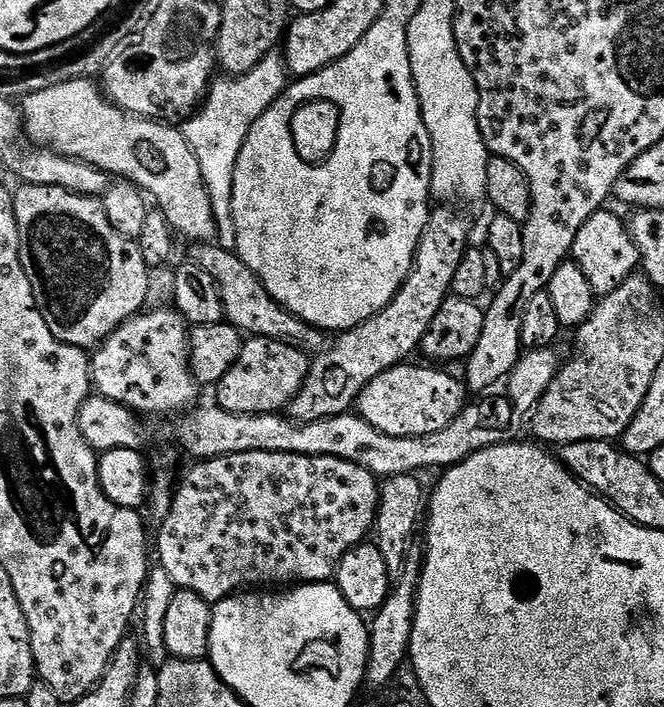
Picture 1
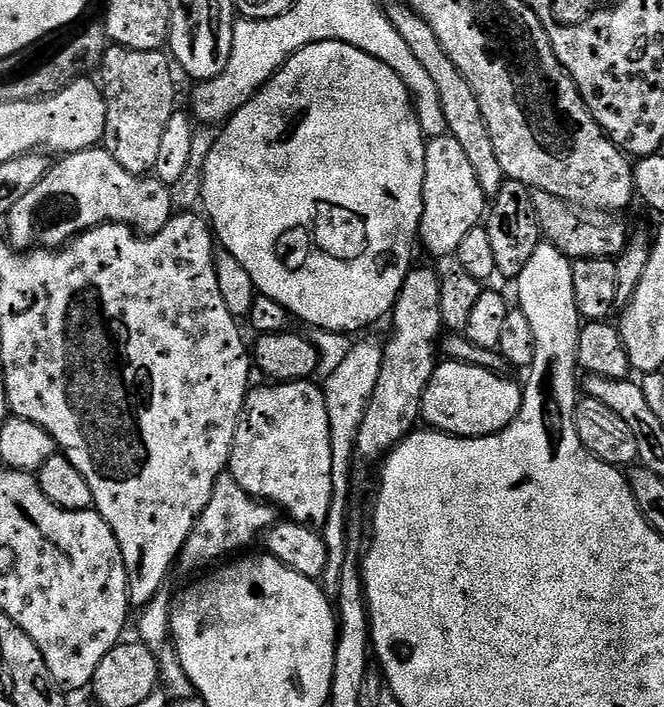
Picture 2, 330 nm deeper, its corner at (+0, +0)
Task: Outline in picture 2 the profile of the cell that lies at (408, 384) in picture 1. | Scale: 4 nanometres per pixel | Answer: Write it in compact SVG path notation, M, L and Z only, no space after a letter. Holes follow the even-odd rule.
M445 359L437 363L420 407L421 421L447 436L493 436L518 418L524 397L521 385L499 376L499 371Z

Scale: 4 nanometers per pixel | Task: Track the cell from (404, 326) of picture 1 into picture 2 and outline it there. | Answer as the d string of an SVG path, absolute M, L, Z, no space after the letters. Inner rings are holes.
M447 134L433 136L426 143L426 178L422 182L422 198L424 199L424 213L420 219L419 243L435 258L455 256L458 250L458 242L466 238L466 233L475 228L481 227L486 216L486 209L489 207L489 197L485 196L477 175L474 174L472 164L468 155L462 151L462 145L458 138Z

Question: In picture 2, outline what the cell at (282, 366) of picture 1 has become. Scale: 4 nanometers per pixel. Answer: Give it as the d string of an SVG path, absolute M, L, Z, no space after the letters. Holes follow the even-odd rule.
M290 380L287 382L268 382L265 388L253 387L249 391L248 396L244 399L244 414L236 427L236 437L232 443L232 453L228 459L226 469L227 475L234 478L234 482L238 482L238 486L242 486L242 490L246 490L246 494L250 494L256 500L263 500L277 509L284 508L283 515L287 519L295 520L298 524L306 524L309 526L322 526L326 522L330 509L330 500L333 493L333 483L331 482L331 471L333 463L331 461L331 428L330 418L327 417L326 398L324 397L324 389L319 383L312 380Z

